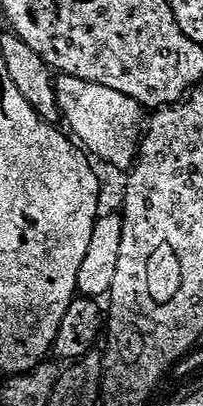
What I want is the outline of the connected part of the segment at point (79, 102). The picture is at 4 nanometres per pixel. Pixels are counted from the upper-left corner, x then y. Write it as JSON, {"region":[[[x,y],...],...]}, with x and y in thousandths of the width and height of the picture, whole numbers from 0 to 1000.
{"region":[[[315,182],[271,192],[266,227],[300,291],[325,291],[320,310],[365,313],[360,340],[394,347],[399,360],[468,394],[507,392],[512,399],[606,416],[655,404],[690,350],[690,305],[709,293],[709,266],[695,256],[527,209]]]}

